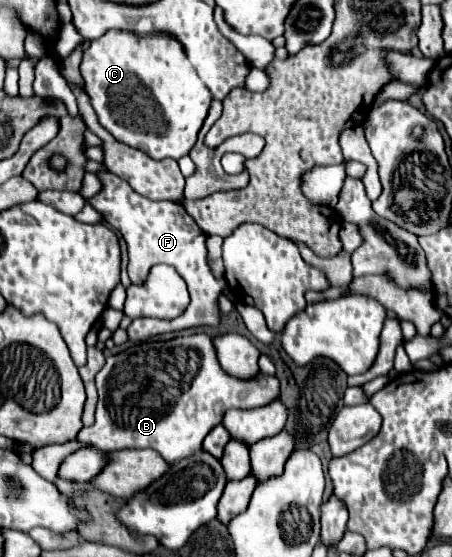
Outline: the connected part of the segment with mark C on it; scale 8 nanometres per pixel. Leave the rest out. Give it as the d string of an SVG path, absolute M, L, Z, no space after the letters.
M108 30L102 38L92 40L82 54L80 74L84 78L86 94L90 96L92 108L98 114L100 124L122 144L142 150L154 160L162 158L182 158L190 152L198 138L204 118L208 116L212 94L202 84L200 76L194 72L194 66L188 62L186 50L182 44L168 32L152 34L134 34L130 30Z

